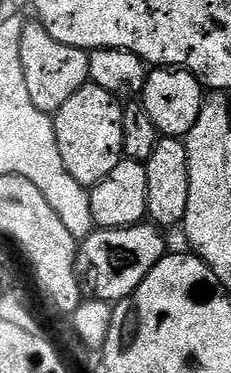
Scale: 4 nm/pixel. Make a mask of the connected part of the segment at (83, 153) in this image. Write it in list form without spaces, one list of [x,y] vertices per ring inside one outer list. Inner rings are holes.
[[[88,84],[82,86],[53,115],[57,148],[61,148],[61,160],[65,160],[65,172],[77,180],[77,184],[88,188],[96,186],[117,164],[123,161],[123,123],[124,103],[115,95],[105,92],[105,88]]]

